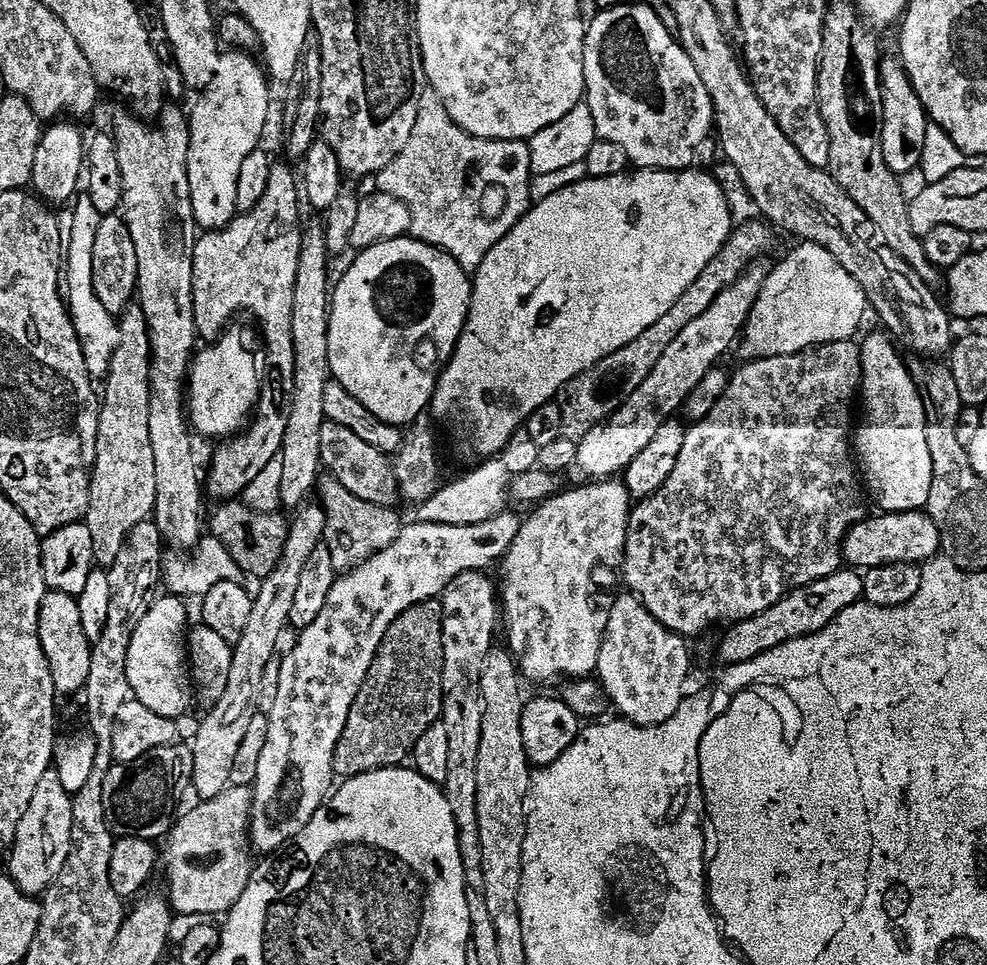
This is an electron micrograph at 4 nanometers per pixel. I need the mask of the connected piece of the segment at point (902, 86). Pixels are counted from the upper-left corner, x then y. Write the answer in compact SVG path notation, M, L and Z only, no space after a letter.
M899 63L883 65L882 91L882 154L886 154L886 166L904 178L907 172L915 173L922 162L922 149L926 147L926 130L930 123L928 111L922 106L918 94L912 89L911 78Z

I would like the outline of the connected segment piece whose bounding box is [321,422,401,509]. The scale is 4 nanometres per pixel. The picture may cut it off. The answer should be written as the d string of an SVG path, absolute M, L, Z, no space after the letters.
M331 422L325 423L321 458L323 467L335 476L338 482L342 482L350 490L350 494L358 494L362 502L374 502L383 508L391 509L392 503L401 499L393 461L385 453L370 446L370 442L362 442L362 438L354 434L354 430L346 430Z

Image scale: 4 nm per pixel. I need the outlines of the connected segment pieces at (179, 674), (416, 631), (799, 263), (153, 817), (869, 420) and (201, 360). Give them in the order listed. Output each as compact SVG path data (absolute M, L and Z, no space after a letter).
M169 594L161 598L153 599L148 606L148 613L142 618L138 630L134 632L134 638L130 644L130 654L126 672L130 678L132 695L146 710L154 710L154 714L162 714L162 718L177 721L180 716L189 715L191 704L194 704L194 685L188 659L188 608L183 599L175 594Z
M439 599L427 600L416 607L399 616L390 630L387 631L386 638L383 640L383 646L375 656L371 664L371 670L368 672L367 680L363 683L362 690L359 691L358 698L355 699L354 706L351 707L350 718L347 719L346 730L343 731L342 738L336 747L333 773L340 778L348 779L358 777L364 773L373 772L375 769L401 767L409 761L413 755L414 748L420 737L423 736L434 724L441 721L444 713L444 687L442 686L442 674L445 664L445 644L444 644L444 605Z
M807 242L797 243L797 248L781 262L777 268L769 271L766 282L762 286L762 294L758 294L758 302L754 302L754 310L750 310L750 318L744 324L742 345L749 361L765 360L775 356L789 356L806 352L820 344L842 342L853 339L864 320L866 301L862 286L854 282L854 278L822 246Z
M177 742L174 744L168 744L165 748L155 748L153 752L148 752L142 758L138 758L134 762L129 764L118 764L113 763L112 769L110 770L110 778L106 778L106 798L108 799L108 815L110 817L110 823L117 833L121 837L133 836L136 839L149 840L151 842L158 841L159 836L161 838L167 837L171 833L177 819L178 811L176 812L176 807L180 804L180 799L184 796L184 791L189 791L190 785L192 783L192 771L194 770L194 754L192 753L191 747L187 743Z
M872 334L861 343L861 397L867 416L855 429L854 454L865 487L883 513L923 511L933 486L933 458L927 445L925 406L917 381L914 382L899 352L890 344L891 339L882 334Z
M229 327L219 340L205 352L203 349L192 361L186 407L191 427L199 435L201 432L204 436L235 437L249 423L260 398L261 381L252 380L252 366L262 362L262 344L257 329L236 327Z

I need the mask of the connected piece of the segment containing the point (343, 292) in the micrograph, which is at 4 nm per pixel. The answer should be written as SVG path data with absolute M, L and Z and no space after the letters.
M411 235L400 236L397 240L382 242L378 246L370 246L359 253L360 256L344 272L344 277L337 279L334 284L332 303L328 317L330 318L330 370L332 380L341 384L351 396L358 398L370 414L377 416L382 422L405 426L412 424L420 415L429 411L432 395L436 393L436 383L440 380L440 373L448 365L448 359L454 354L456 344L460 340L462 330L468 321L468 311L472 305L472 280L469 273L464 271L450 254L446 254L441 248L435 248L424 244L421 240L413 240Z

